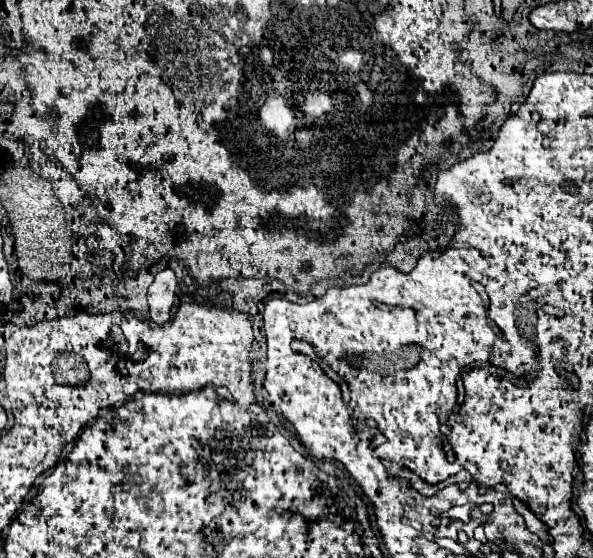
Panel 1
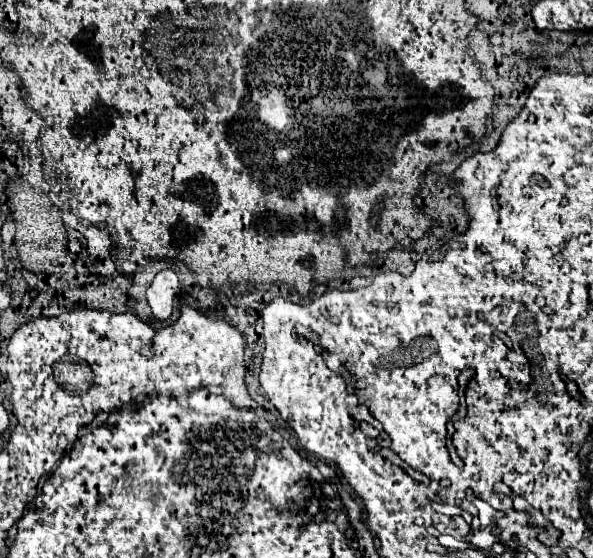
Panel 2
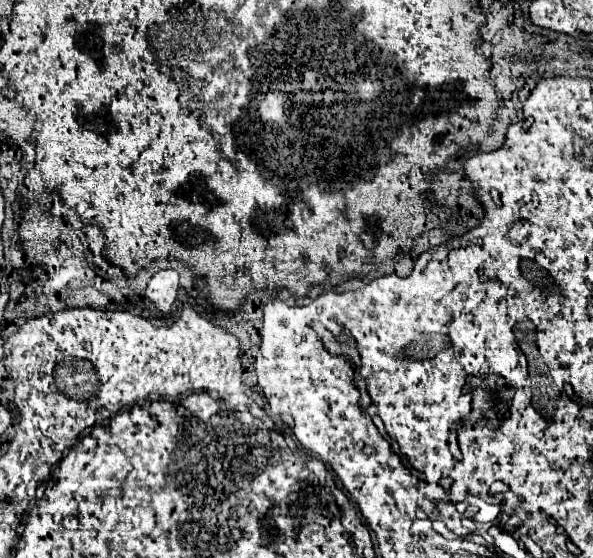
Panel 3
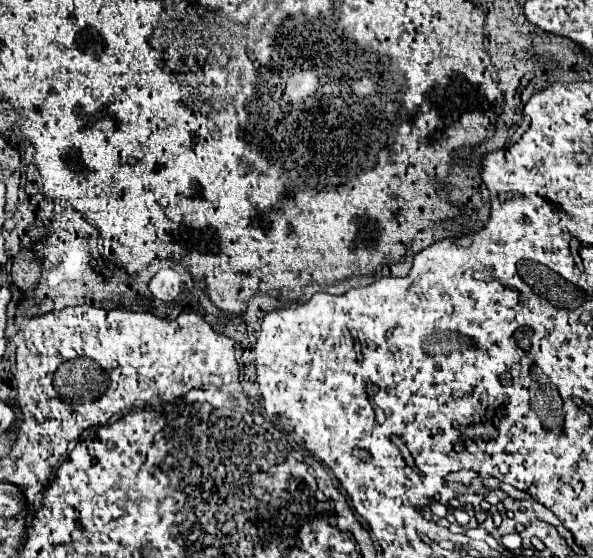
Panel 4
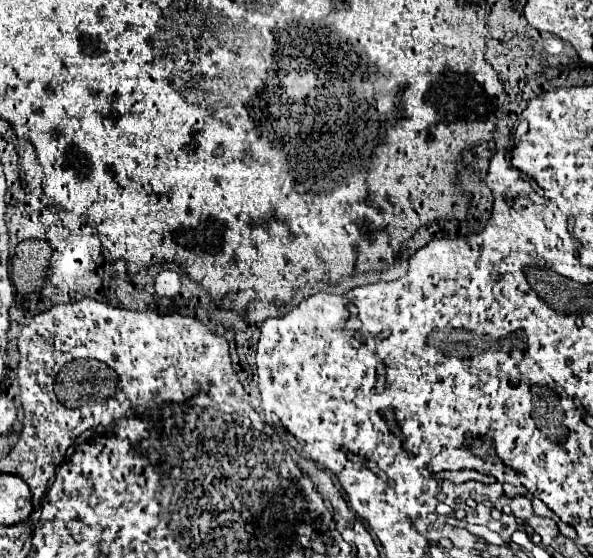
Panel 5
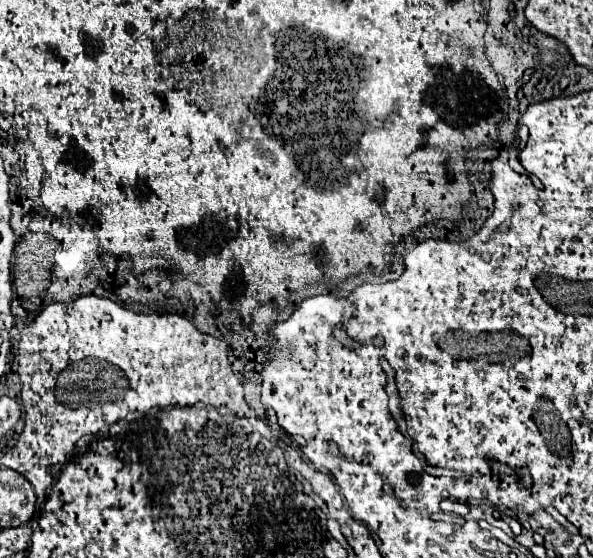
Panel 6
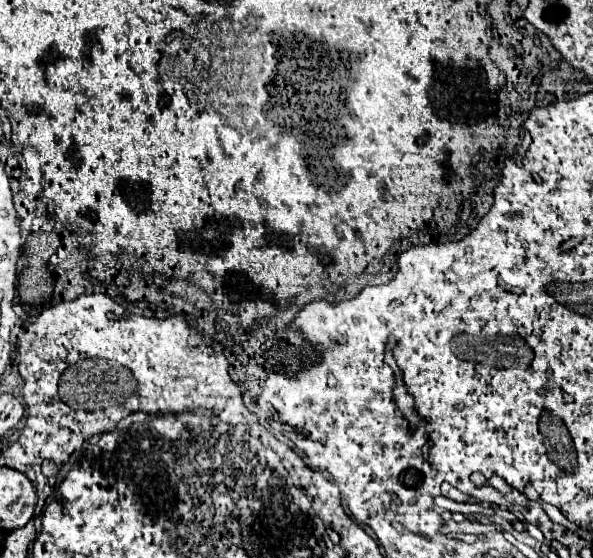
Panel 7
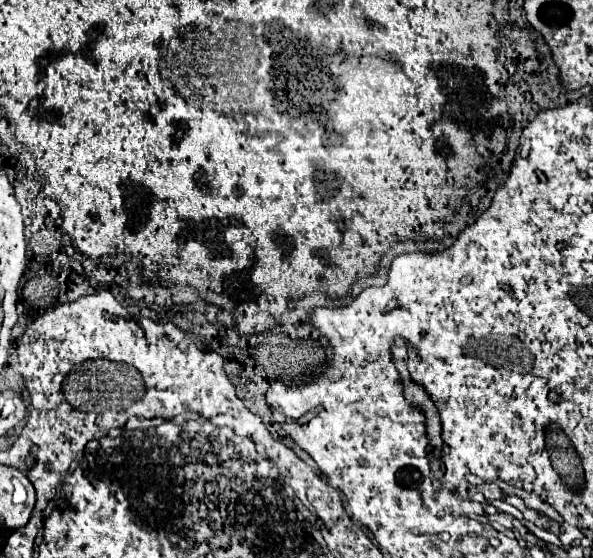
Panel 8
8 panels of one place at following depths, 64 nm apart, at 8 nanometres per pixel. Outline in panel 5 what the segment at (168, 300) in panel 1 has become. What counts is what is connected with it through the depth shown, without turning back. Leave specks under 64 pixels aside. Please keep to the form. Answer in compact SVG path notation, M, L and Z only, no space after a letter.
M162 270L154 280L154 290L158 296L176 296L180 290L180 276L174 270Z

